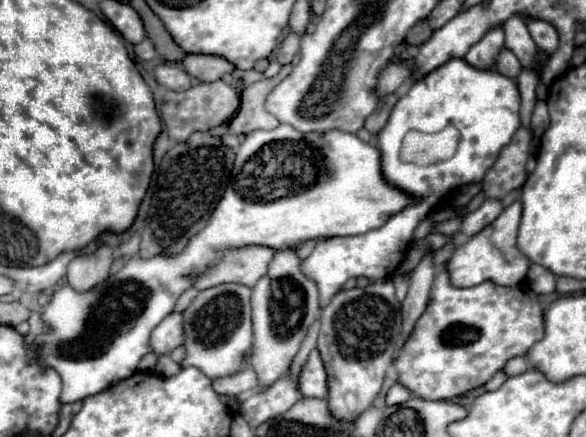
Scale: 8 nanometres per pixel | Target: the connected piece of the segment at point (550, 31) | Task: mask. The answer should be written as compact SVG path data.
M525 17L525 23L527 23L527 29L529 29L533 41L537 43L537 47L551 55L557 49L557 45L559 45L557 29L549 21L533 19L533 17Z

